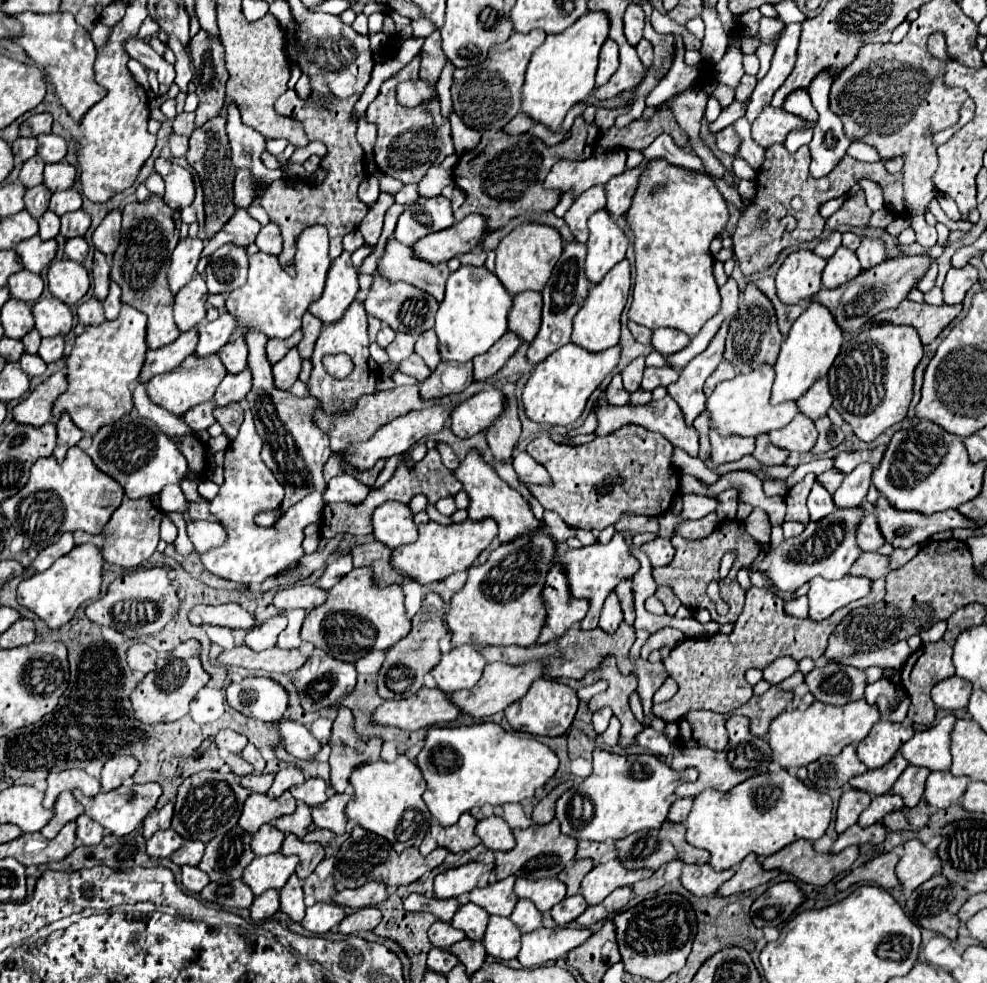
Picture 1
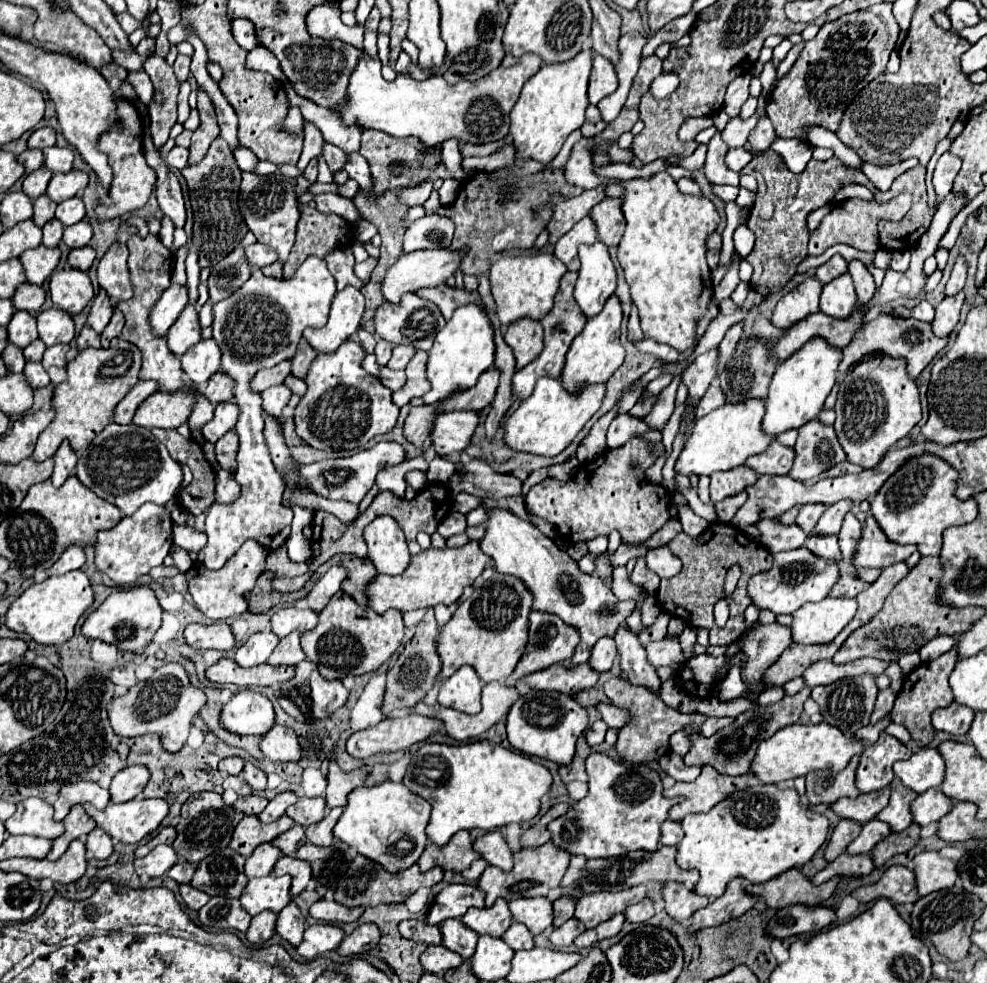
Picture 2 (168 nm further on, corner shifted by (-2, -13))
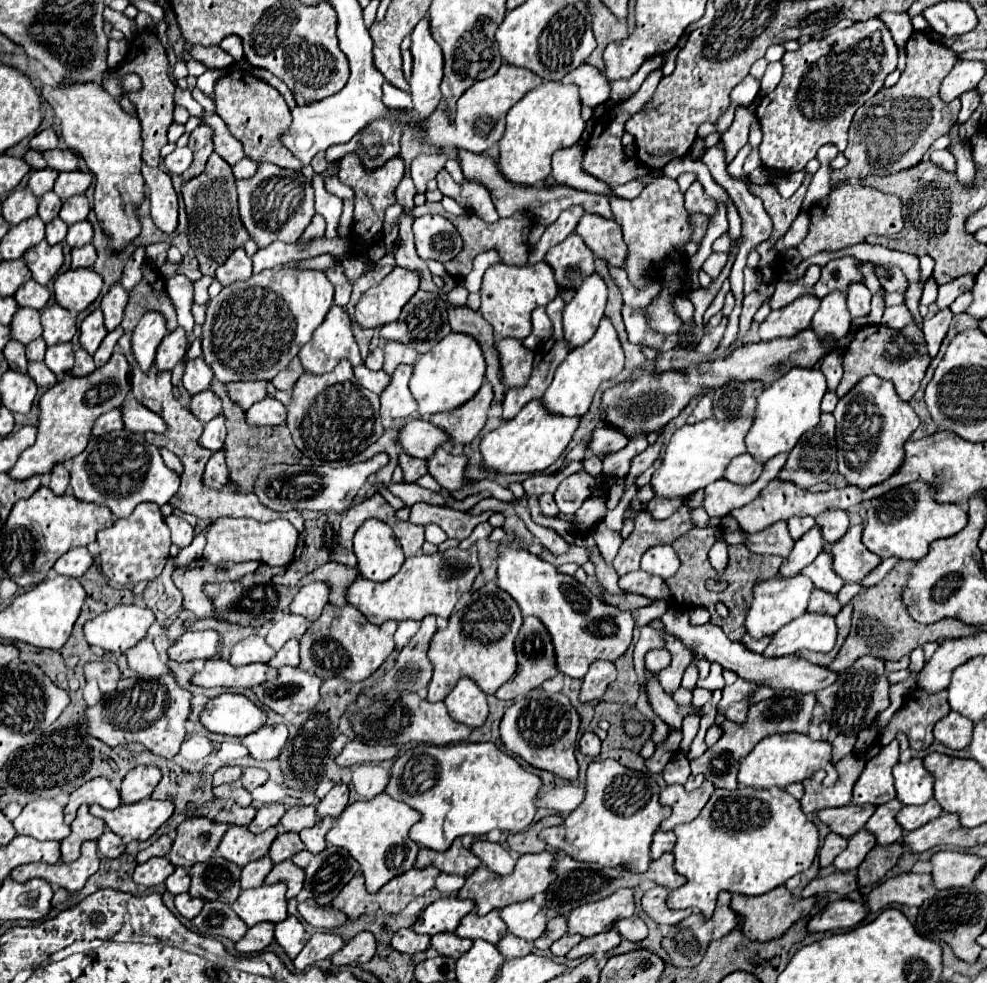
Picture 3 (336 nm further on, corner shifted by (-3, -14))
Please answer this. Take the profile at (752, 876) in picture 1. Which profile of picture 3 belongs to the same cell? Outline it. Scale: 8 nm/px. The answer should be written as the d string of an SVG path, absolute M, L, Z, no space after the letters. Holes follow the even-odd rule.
M722 891L718 895L718 903L716 903L712 919L704 921L700 913L692 913L690 917L686 917L684 921L680 921L678 925L674 925L670 929L670 933L662 939L662 947L670 955L670 963L674 967L696 967L702 961L708 945L716 939L722 939L724 935L728 935L736 927L736 915L732 915L732 909L728 907L728 903L730 903L730 893Z

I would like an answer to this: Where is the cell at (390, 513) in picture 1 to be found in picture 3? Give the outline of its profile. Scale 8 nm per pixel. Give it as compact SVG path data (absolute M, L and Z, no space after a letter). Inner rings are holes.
M368 519L364 521L364 525L358 527L354 535L354 555L358 559L356 563L358 573L370 581L388 581L392 575L396 575L398 567L404 563L402 547L400 543L396 543L392 529L386 523L380 523L378 519Z

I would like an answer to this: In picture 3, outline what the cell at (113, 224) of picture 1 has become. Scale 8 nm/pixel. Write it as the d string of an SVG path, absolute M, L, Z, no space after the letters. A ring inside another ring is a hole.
M120 283L112 285L112 289L108 291L108 295L102 297L102 313L104 313L104 327L106 331L114 331L122 317L124 317L124 307L128 303L128 293L122 289Z

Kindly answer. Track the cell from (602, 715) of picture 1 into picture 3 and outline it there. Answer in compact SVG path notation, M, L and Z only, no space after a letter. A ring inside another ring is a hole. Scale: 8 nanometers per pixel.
M586 731L582 737L580 737L580 743L578 743L580 751L588 757L598 757L600 755L600 739L592 733L592 731Z

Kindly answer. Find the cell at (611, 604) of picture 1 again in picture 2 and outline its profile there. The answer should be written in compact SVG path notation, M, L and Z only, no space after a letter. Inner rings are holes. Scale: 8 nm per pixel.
M603 636L597 646L593 648L591 652L591 658L589 658L589 664L591 668L595 668L597 672L607 672L611 670L611 664L617 656L617 644L615 644L615 638L611 636Z

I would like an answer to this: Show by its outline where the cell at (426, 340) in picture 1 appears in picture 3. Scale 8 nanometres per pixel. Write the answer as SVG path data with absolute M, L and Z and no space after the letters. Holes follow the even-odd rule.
M400 365L390 375L388 387L380 393L380 417L402 419L416 411L416 401L408 389L408 381L412 375L412 365Z

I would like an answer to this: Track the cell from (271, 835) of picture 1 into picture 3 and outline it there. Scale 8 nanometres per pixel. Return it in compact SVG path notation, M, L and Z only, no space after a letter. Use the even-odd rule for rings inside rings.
M270 857L266 859L258 859L248 863L242 869L242 877L240 877L240 887L242 889L252 889L252 887L260 887L264 883L264 877L268 875L268 871L272 869L272 861Z

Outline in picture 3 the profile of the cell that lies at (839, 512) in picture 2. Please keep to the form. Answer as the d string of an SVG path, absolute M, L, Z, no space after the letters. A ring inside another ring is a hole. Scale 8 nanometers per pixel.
M814 527L812 531L808 531L808 535L804 535L804 539L796 541L794 549L790 551L790 555L780 565L778 575L780 577L798 575L806 565L810 565L816 559L822 545L824 545L824 541L820 539L820 531L816 531L816 527Z

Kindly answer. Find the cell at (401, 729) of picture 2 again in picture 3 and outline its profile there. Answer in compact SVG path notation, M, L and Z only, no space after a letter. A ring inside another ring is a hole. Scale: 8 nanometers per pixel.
M350 741L342 749L342 753L336 757L336 763L340 767L352 767L356 763L378 763L386 759L394 759L398 755L396 745L366 745L360 741Z

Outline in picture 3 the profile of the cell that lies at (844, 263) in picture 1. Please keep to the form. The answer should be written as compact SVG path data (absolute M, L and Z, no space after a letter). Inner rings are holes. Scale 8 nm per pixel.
M826 295L820 303L820 309L816 311L812 323L812 331L816 331L820 341L826 339L840 339L850 329L850 315L846 309L846 295Z

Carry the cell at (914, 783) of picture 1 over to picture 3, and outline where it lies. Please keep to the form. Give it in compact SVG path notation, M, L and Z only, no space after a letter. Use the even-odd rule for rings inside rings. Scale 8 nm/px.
M892 799L892 801L880 805L874 811L874 815L868 819L868 823L864 825L864 829L876 837L878 845L892 845L902 839L902 829L894 819L900 809L902 809L900 801Z

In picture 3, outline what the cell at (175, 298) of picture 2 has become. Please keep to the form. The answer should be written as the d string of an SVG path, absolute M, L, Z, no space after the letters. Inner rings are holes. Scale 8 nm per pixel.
M156 311L144 315L136 325L136 335L132 333L132 353L144 373L148 373L148 369L152 367L156 347L160 345L160 339L164 339L164 335L164 317L156 315Z

